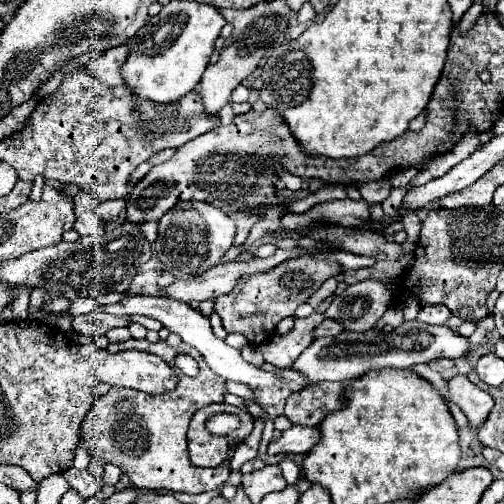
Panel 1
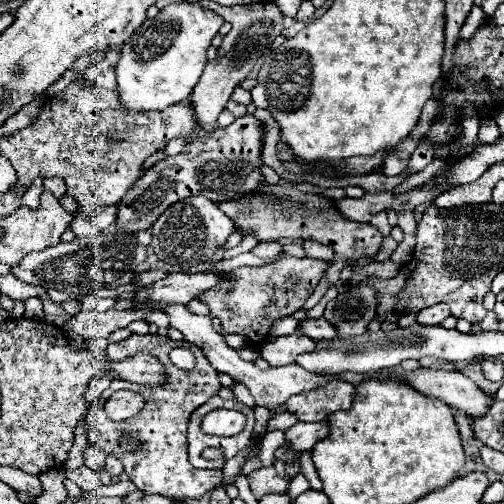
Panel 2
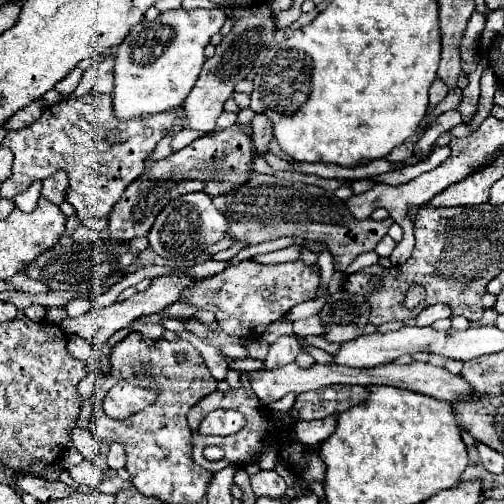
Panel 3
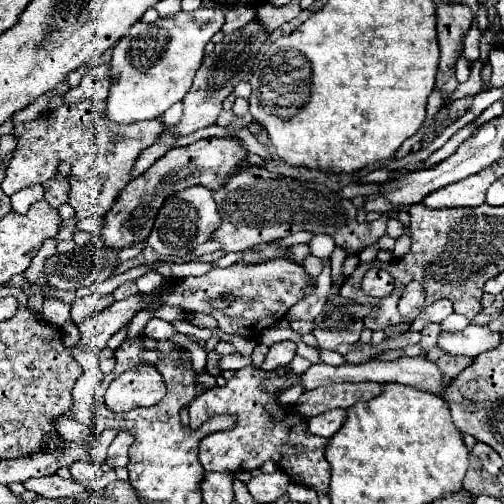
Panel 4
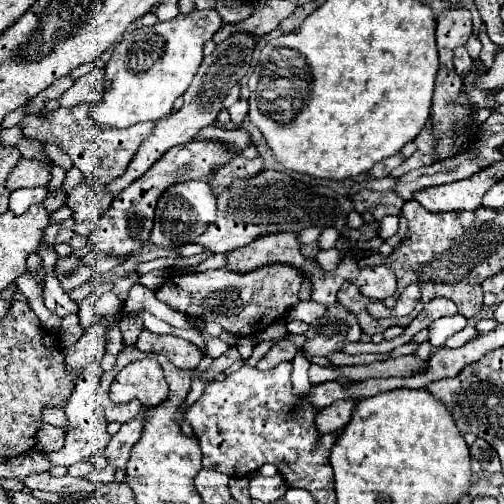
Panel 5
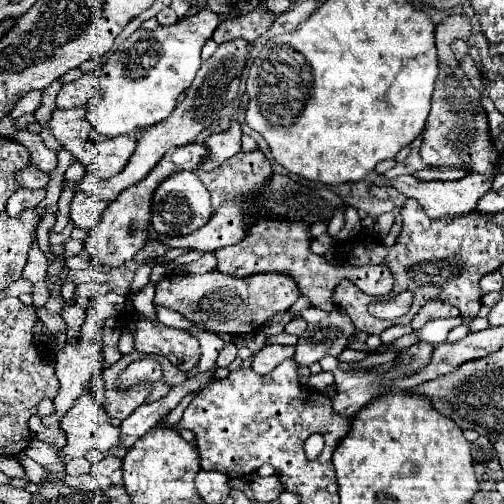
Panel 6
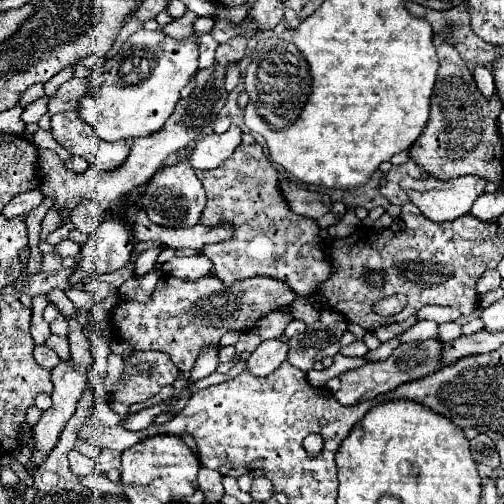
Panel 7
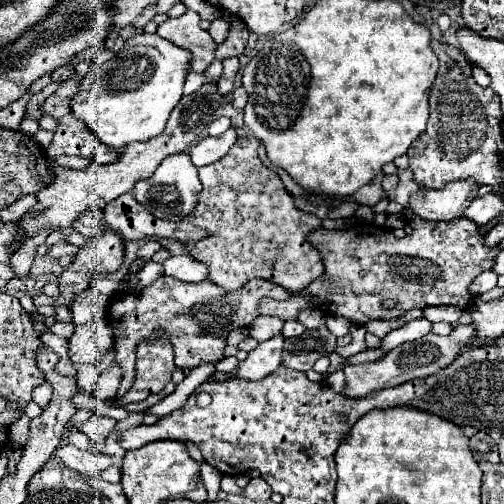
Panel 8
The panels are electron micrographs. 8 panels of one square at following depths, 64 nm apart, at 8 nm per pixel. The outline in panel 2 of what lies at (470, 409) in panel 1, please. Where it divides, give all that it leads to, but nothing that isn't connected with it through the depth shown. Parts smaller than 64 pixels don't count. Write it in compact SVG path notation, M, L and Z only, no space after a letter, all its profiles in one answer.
M420 368L416 372L408 372L408 382L414 390L434 396L452 408L460 408L470 418L484 416L492 406L492 398L462 372Z

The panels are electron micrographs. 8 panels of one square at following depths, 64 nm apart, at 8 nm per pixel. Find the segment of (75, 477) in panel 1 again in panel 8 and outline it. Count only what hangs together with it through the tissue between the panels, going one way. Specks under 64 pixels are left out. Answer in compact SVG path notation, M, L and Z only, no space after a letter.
M60 446L56 450L56 456L72 470L86 474L86 476L96 476L102 470L106 470L110 466L110 458L102 456L102 454L92 454L92 452L84 452L78 450L76 446Z

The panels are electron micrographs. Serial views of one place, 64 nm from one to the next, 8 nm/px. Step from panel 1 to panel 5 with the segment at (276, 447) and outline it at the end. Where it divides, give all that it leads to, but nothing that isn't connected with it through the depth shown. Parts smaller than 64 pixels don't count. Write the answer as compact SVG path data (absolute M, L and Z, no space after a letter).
M338 400L336 404L332 404L332 406L324 408L322 412L318 412L316 430L320 434L340 432L348 424L354 404L356 404L356 400Z

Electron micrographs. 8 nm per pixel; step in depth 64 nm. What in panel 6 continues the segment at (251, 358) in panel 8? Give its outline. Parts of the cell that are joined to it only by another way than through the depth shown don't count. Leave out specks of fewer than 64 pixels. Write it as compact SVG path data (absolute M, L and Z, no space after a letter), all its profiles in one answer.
M266 346L262 348L260 352L256 352L254 356L254 362L252 362L252 368L258 372L258 374L268 374L272 372L280 362L284 362L286 358L292 358L292 352L294 352L294 346Z

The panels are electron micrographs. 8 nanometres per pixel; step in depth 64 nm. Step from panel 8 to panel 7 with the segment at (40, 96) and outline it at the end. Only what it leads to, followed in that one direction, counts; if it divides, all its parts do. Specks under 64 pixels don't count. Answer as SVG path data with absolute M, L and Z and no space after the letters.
M44 95L32 104L29 104L21 116L22 121L25 124L37 123L39 119L47 112L48 100L49 98Z

